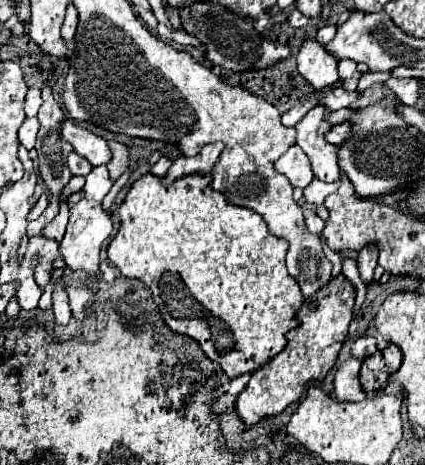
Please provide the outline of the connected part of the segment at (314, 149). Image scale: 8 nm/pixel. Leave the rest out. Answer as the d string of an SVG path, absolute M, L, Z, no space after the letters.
M314 106L298 124L296 124L296 144L308 154L314 174L322 182L340 180L340 168L336 164L336 146L324 140L330 124L324 116L330 110L324 106Z

